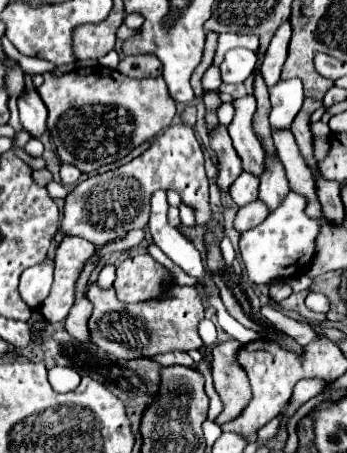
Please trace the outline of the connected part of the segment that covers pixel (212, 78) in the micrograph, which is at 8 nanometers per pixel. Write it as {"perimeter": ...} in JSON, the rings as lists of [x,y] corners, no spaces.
{"perimeter":[[[210,65],[208,71],[206,71],[204,77],[202,77],[202,87],[208,89],[208,91],[210,91],[210,89],[212,89],[212,91],[218,91],[220,83],[222,83],[222,79],[220,79],[220,69],[214,65]]]}

